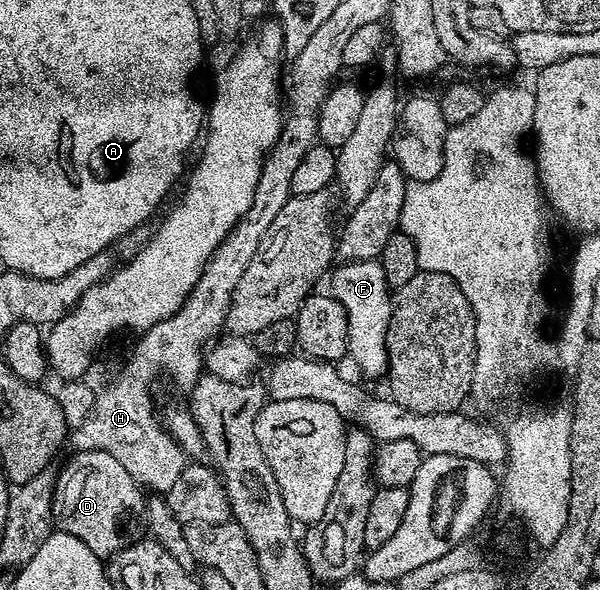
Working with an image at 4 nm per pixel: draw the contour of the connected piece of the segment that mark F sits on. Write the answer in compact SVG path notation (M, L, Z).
M379 259L356 260L340 267L331 273L330 292L348 311L348 356L366 375L383 377L389 368L388 327L392 321L392 292L386 274Z

